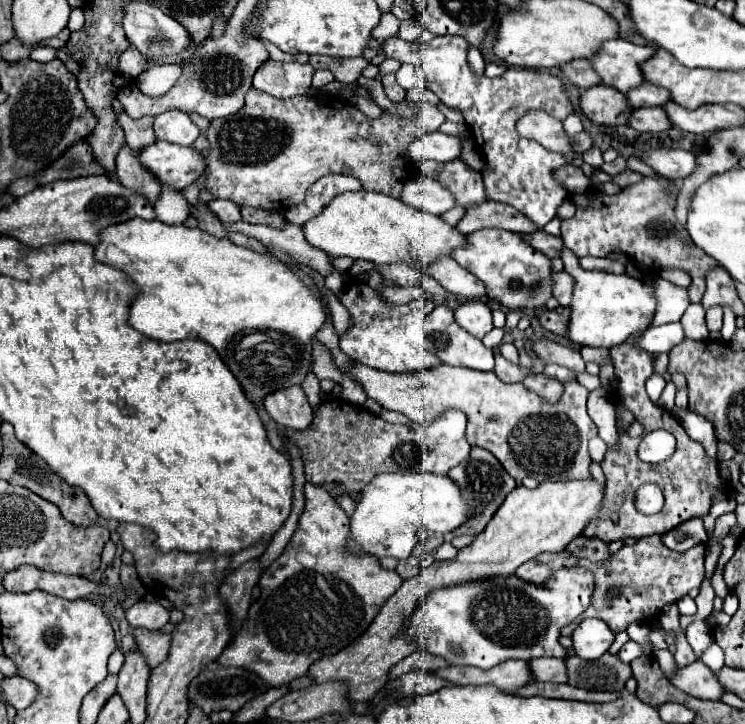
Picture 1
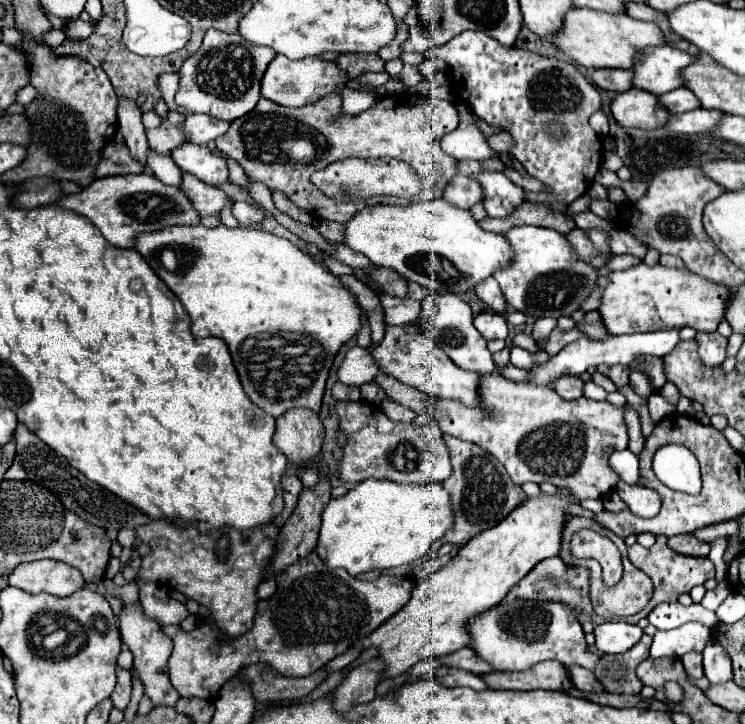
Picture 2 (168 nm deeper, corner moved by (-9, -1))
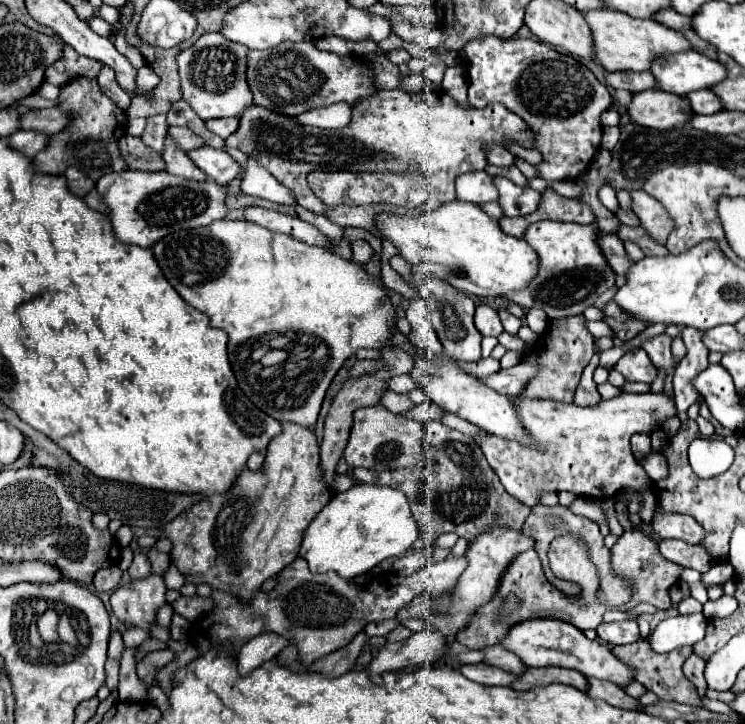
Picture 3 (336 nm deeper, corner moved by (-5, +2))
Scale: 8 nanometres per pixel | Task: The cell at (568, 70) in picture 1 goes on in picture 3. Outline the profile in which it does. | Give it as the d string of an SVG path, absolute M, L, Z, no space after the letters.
M616 71L616 73L606 73L606 83L612 89L628 89L632 93L636 91L646 91L646 89L656 89L658 83L650 71Z

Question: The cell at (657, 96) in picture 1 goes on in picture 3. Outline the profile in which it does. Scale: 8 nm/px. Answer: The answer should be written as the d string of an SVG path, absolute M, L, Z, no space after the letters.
M702 89L702 91L692 91L688 93L690 105L696 113L700 115L714 115L724 111L724 105L720 101L720 97L716 93L712 93L712 89Z

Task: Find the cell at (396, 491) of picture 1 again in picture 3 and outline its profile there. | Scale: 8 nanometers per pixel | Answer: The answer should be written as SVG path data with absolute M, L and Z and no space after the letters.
M354 485L352 489L344 493L336 493L334 499L312 519L308 529L304 531L302 539L302 551L300 555L308 561L312 573L326 573L326 571L336 571L340 577L352 579L356 575L362 575L382 563L388 557L398 557L404 555L408 547L420 537L416 521L412 521L412 513L408 509L408 501L402 493L396 489L388 487L378 487L378 485Z

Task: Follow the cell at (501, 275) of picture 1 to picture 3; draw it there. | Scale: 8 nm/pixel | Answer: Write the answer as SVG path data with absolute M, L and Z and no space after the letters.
M538 221L534 227L528 229L524 239L536 249L540 257L540 271L536 279L530 281L528 289L508 295L508 299L524 309L540 307L546 311L548 319L584 313L616 281L616 273L608 265L600 249L598 237L600 227L596 223L578 225L578 223Z

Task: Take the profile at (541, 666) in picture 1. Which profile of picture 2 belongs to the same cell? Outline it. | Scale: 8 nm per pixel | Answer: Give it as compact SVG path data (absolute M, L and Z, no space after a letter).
M566 666L566 672L568 672L574 688L578 688L582 692L602 692L600 682L592 676L590 670L586 670L582 666Z

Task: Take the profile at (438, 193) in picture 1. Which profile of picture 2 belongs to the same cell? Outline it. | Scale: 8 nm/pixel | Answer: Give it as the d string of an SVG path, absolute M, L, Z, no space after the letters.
M458 174L448 182L442 198L456 208L468 210L480 202L480 184L476 184L476 180L472 180L470 176Z

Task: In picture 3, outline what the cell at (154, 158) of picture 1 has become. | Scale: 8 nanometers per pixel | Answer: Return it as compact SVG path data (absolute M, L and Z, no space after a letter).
M206 145L196 151L190 151L188 155L208 177L212 177L222 185L232 183L242 173L242 167L238 165L238 161L232 159L224 149L214 149Z

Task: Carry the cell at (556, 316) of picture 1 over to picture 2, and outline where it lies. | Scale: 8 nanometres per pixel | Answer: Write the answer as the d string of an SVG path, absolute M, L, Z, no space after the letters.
M594 310L594 312L586 312L586 316L580 320L580 322L576 322L576 328L580 330L580 332L584 332L588 338L604 338L604 336L608 336L608 332L604 332L604 326L600 324L600 314Z

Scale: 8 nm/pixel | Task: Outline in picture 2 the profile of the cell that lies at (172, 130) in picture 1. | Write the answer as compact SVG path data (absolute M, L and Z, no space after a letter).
M188 114L178 128L186 134L188 142L208 144L216 140L220 134L224 134L228 130L228 124L204 114Z

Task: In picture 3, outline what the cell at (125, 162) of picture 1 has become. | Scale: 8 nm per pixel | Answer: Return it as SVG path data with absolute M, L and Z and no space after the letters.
M104 65L104 67L100 69L96 81L98 81L100 89L102 89L112 101L116 101L116 105L120 105L120 109L128 109L128 105L130 105L130 95L126 95L126 93L120 89L120 85L118 85L118 81L116 81L116 75L112 73L110 67Z

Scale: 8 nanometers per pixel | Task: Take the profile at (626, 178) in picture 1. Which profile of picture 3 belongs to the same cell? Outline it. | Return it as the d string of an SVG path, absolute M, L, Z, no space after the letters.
M642 189L632 193L632 209L640 217L642 227L660 245L664 245L666 239L668 239L668 235L670 235L670 231L674 229L674 221L670 219L668 211L654 197L650 197L648 193L644 193Z

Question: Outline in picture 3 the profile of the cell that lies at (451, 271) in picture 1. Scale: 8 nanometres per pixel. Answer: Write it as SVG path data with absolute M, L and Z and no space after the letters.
M500 309L498 313L500 313L502 325L504 325L504 331L506 331L506 333L510 333L510 335L516 335L516 333L518 333L518 329L520 329L520 325L522 325L522 321L520 321L518 317L510 315L506 309Z

